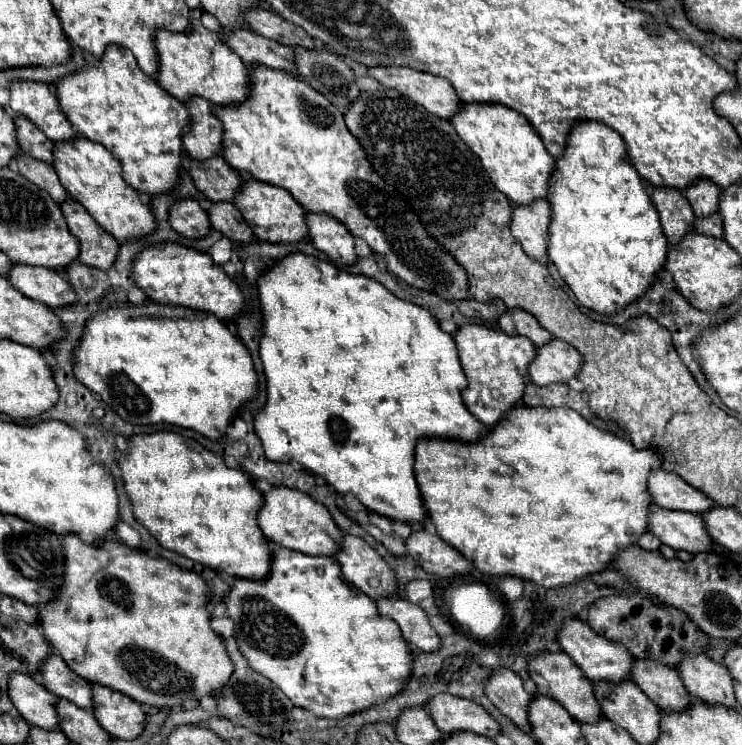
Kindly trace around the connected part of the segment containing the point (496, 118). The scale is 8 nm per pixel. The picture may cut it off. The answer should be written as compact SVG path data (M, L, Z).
M463 103L449 119L455 133L479 157L491 183L513 203L529 203L531 199L547 197L547 183L553 171L553 157L543 147L543 141L517 111L497 103Z

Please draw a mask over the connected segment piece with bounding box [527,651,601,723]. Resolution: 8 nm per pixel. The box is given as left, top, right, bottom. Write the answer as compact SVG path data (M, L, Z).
M541 651L541 653L533 655L529 659L527 673L529 673L529 679L537 687L537 693L545 695L545 697L551 697L557 703L561 703L573 719L577 719L577 721L589 721L589 723L595 723L595 719L601 719L599 703L593 697L591 681L577 669L577 665L565 653L561 653L561 651L555 651L555 653Z

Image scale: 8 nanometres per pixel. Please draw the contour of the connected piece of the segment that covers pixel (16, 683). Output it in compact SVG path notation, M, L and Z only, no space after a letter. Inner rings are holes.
M11 673L7 693L15 709L23 715L23 719L29 725L37 725L41 729L57 727L57 721L59 721L55 711L57 695L49 693L33 677L23 673Z

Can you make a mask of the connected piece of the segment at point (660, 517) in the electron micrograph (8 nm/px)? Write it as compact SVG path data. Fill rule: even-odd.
M651 505L647 527L663 545L673 549L701 553L711 551L713 547L711 537L703 529L701 517L689 511L671 511L659 505Z

